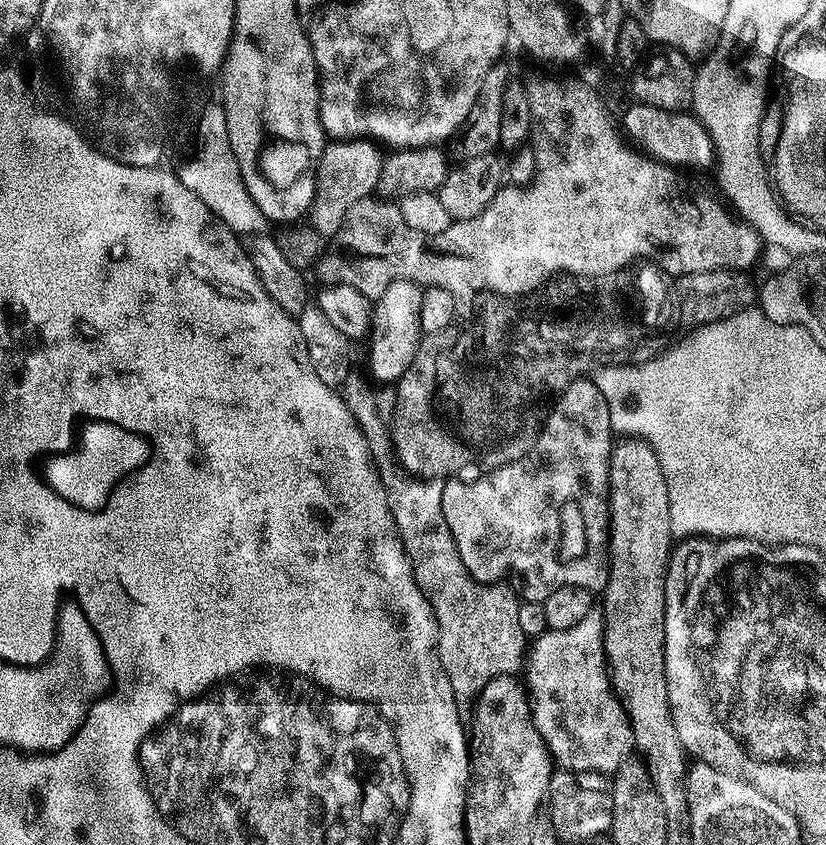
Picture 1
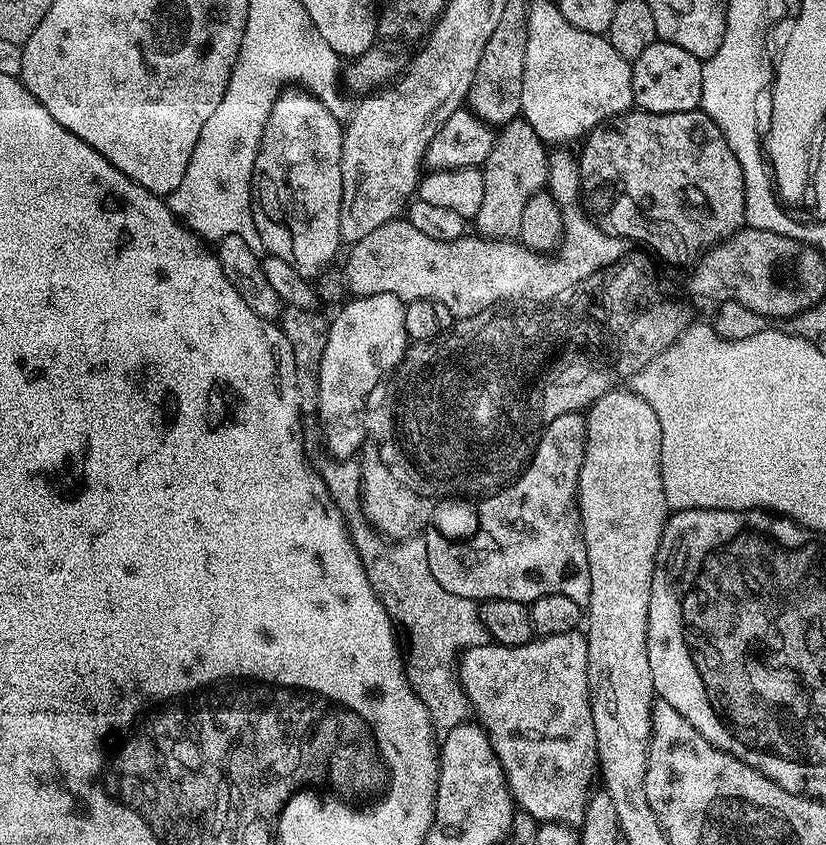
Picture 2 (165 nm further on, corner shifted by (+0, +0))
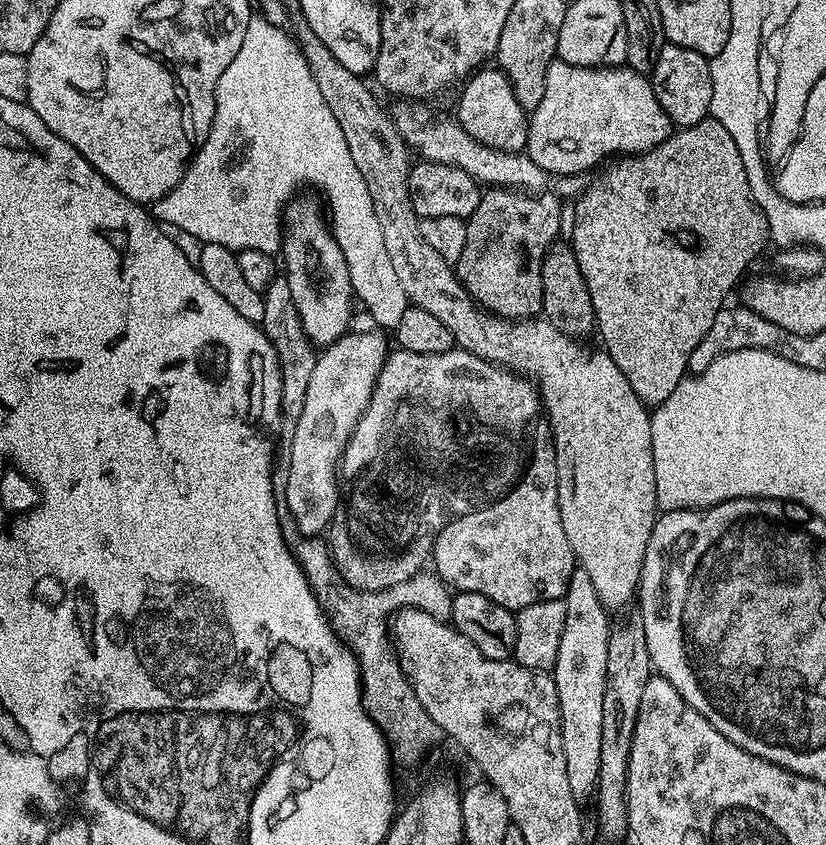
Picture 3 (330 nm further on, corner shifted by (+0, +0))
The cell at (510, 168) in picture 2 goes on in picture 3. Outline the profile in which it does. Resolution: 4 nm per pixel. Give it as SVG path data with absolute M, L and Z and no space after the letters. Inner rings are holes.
M489 187L483 193L478 202L478 210L470 214L466 221L466 250L462 250L462 258L454 265L454 271L460 285L469 292L480 307L487 312L492 312L495 316L500 316L504 320L530 320L539 317L543 313L543 284L542 268L543 262L549 254L549 249L557 243L556 235L560 232L560 200L552 193L552 190L544 190L539 194L533 194L528 190L517 190L515 188L494 188Z

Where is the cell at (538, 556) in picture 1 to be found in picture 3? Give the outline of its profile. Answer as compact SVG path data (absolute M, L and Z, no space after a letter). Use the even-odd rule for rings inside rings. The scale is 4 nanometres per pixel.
M541 426L532 436L530 459L520 480L501 500L495 500L485 508L477 508L464 516L457 516L437 532L431 541L432 560L436 563L435 575L449 589L456 592L486 594L498 606L506 606L517 613L534 602L563 600L564 592L573 572L577 571L576 555L570 542L566 542L566 530L562 530L562 514L558 514L558 466L556 446L547 427Z

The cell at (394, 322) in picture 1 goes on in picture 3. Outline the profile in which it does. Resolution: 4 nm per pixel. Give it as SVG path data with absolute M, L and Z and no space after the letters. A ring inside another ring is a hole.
M380 330L371 331L345 332L342 338L327 345L314 362L314 371L306 389L306 403L302 405L302 414L298 414L295 421L294 442L291 443L290 479L284 488L285 498L282 501L286 512L288 507L288 512L300 531L299 535L304 538L316 538L327 533L328 525L332 523L334 514L342 504L342 486L340 490L341 481L338 479L340 461L344 458L346 446L365 419L376 379L390 351L390 345L384 341L385 333Z

